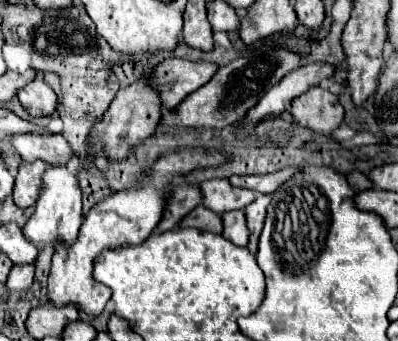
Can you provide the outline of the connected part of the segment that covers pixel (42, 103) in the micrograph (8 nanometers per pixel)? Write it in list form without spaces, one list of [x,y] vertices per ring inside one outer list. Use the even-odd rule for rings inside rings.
[[[33,80],[23,86],[17,98],[31,116],[51,116],[57,108],[57,94],[43,80]]]

